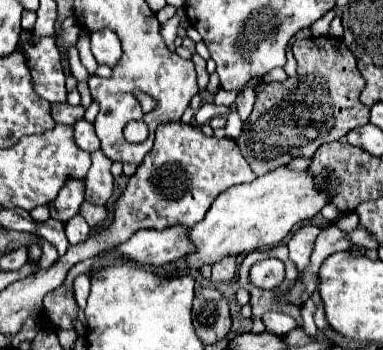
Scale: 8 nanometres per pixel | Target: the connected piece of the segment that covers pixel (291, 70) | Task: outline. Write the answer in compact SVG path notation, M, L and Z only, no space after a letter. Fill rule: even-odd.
M294 37L290 39L286 48L287 63L284 67L286 74L290 77L297 76L297 62L292 53L292 45L294 44Z

